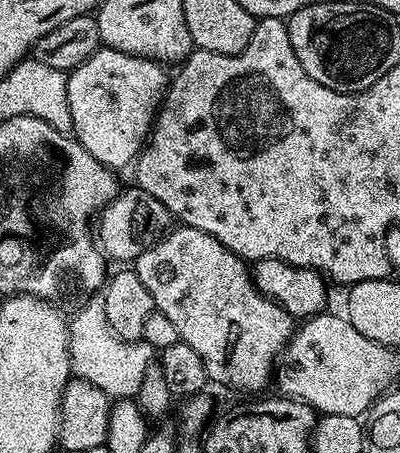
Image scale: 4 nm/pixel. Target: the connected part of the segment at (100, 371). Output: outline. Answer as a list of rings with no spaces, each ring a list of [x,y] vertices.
[[[88,296],[83,303],[75,322],[72,320],[69,325],[72,374],[93,383],[93,387],[101,387],[101,391],[105,391],[105,395],[112,399],[134,398],[141,387],[141,379],[145,376],[145,367],[153,363],[151,345],[141,339],[123,341],[112,331],[105,319],[102,296]]]

